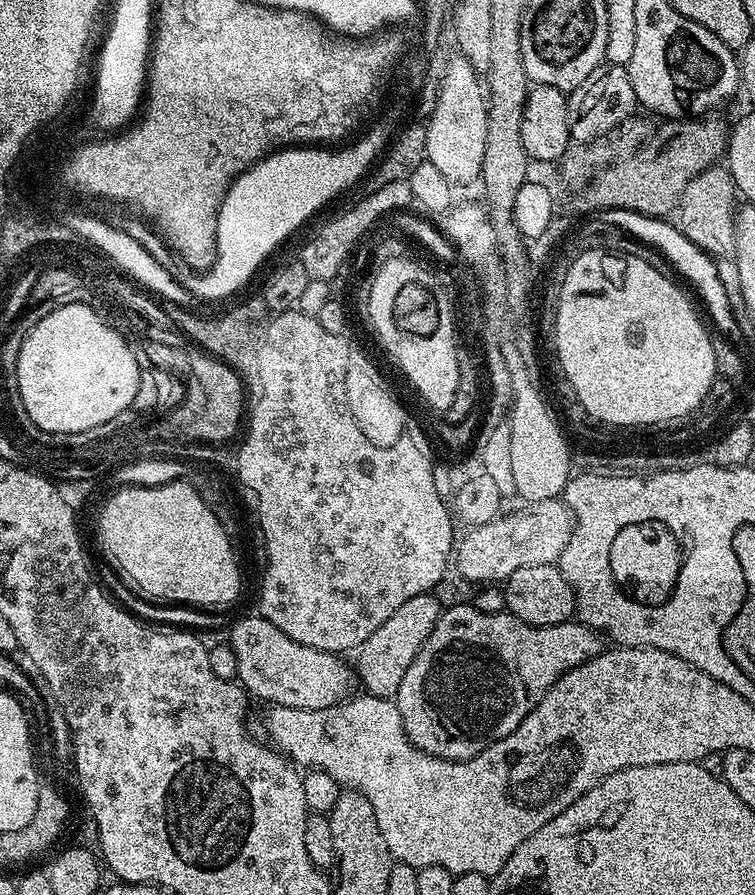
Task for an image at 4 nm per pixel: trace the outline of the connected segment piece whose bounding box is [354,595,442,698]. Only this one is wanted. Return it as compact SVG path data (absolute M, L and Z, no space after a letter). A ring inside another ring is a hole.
M427 595L415 596L406 606L406 611L403 613L404 621L397 628L394 626L395 623L389 622L379 628L365 644L360 645L358 649L360 657L357 658L356 664L354 660L354 668L358 673L359 683L360 680L364 683L363 691L367 695L392 698L395 697L398 686L402 686L402 678L412 665L416 652L424 645L436 627L436 621L440 619L442 604L428 599L432 598Z

